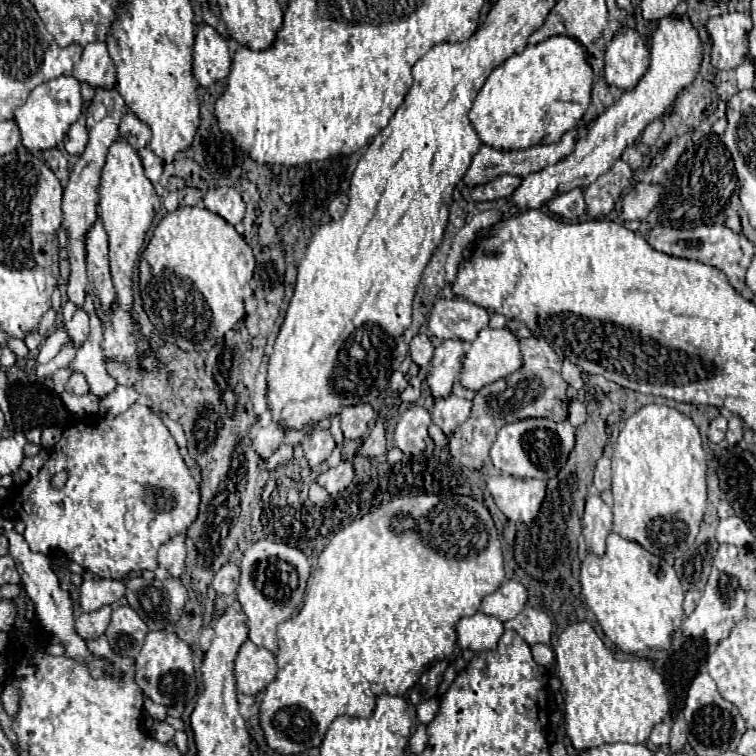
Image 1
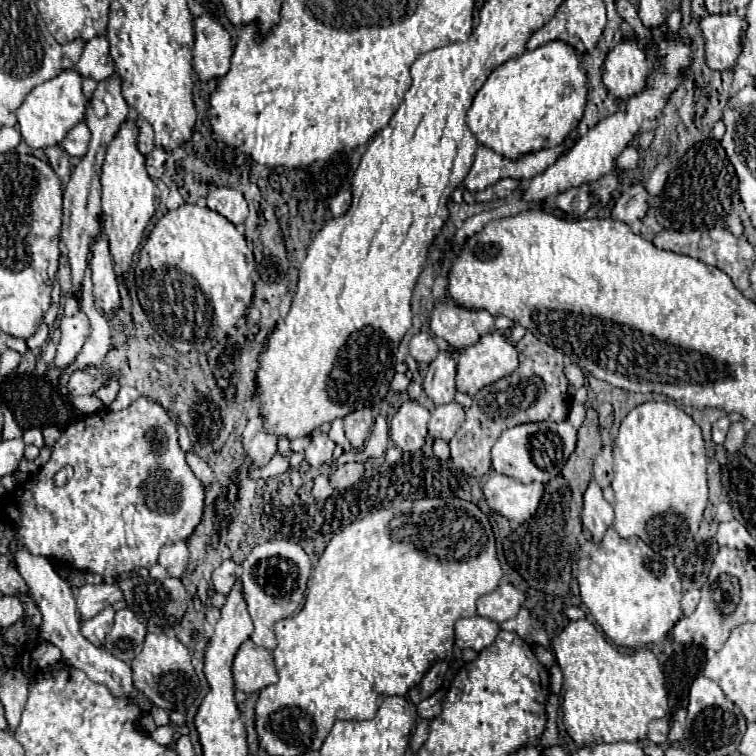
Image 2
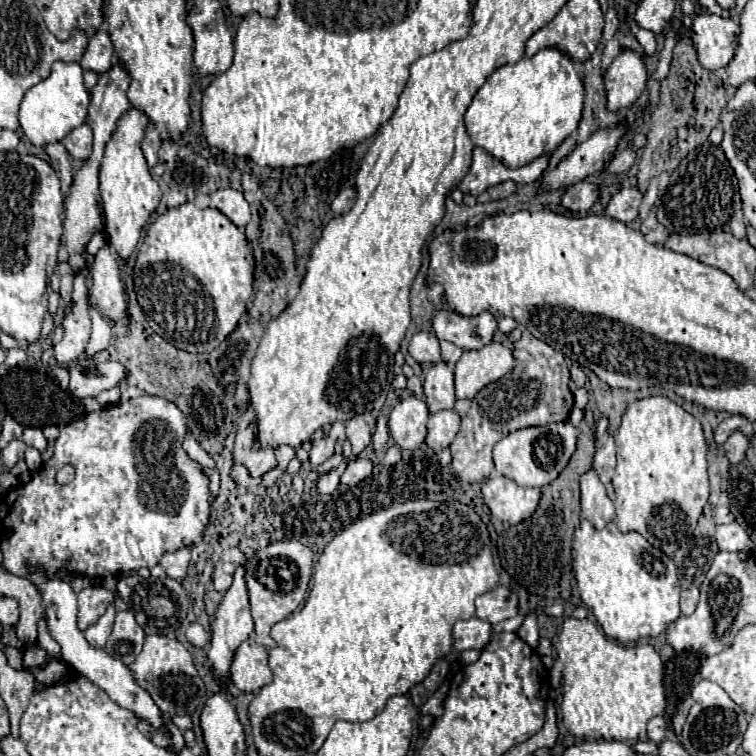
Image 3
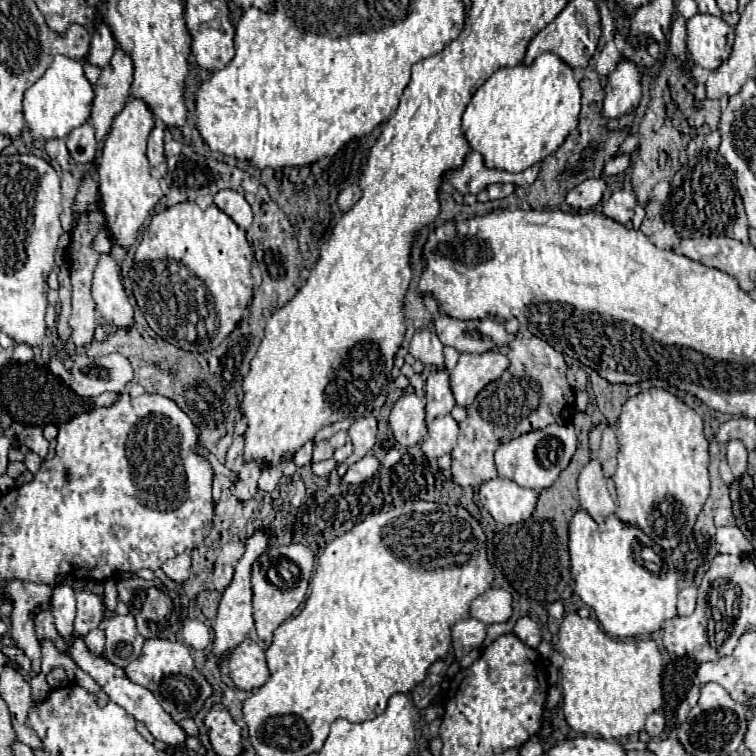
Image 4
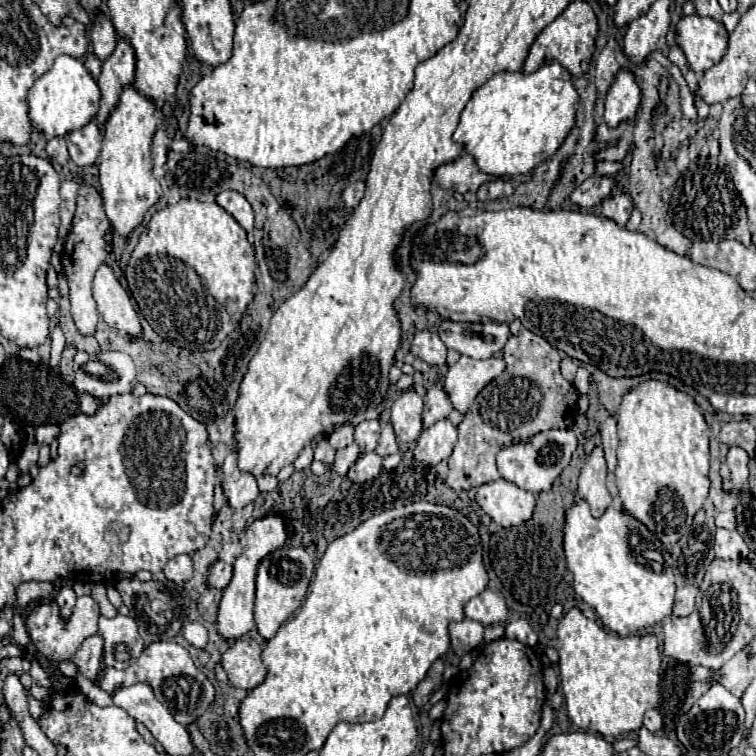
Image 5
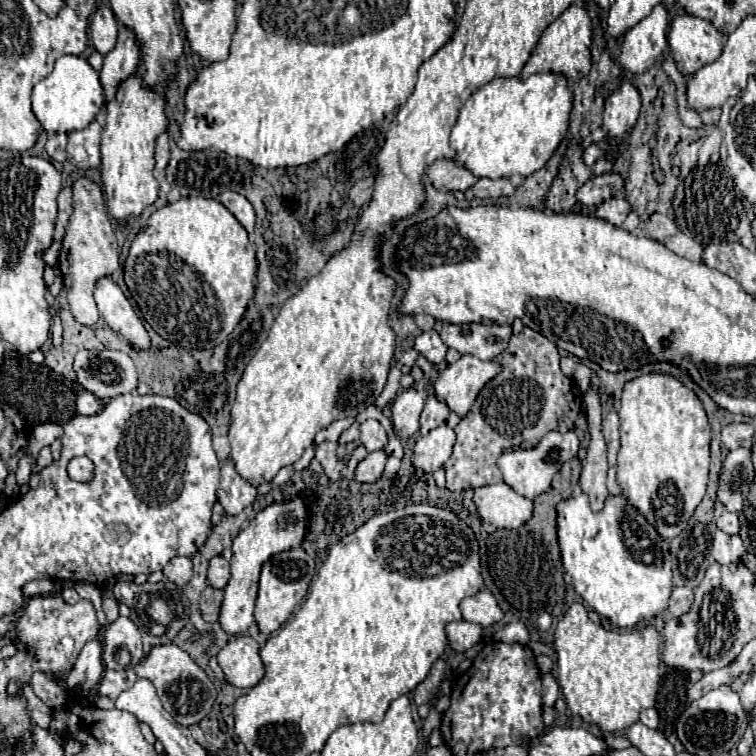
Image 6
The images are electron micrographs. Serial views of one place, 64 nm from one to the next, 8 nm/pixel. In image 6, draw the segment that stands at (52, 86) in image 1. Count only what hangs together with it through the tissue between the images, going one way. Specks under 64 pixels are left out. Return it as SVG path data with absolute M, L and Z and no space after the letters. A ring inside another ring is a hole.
M62 56L52 74L40 80L32 92L32 110L46 132L72 132L86 128L106 104L98 72L82 56Z

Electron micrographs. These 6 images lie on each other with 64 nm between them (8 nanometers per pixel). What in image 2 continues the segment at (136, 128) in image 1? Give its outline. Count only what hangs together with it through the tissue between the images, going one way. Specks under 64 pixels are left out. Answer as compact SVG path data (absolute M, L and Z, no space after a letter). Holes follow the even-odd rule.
M130 114L130 120L134 120L140 128L140 136L138 136L138 148L144 156L148 156L152 150L154 150L154 132L152 132L152 126L144 120L144 118L138 118L136 114Z

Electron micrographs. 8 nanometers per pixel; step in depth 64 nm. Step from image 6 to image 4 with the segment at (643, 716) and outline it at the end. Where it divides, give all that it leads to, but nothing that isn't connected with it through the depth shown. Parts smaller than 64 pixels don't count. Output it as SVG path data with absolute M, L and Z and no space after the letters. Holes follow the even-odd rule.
M652 712L646 718L646 732L648 732L648 736L650 738L658 738L662 734L662 730L664 730L664 718L662 718L662 714Z

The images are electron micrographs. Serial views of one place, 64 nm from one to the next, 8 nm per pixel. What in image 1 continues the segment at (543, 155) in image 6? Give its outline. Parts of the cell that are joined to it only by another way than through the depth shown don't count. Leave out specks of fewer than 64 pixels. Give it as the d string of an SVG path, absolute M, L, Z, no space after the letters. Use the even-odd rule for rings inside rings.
M552 36L536 46L526 46L524 52L510 56L504 64L492 70L486 84L478 92L468 118L478 134L478 138L492 148L498 148L502 152L510 150L522 150L536 144L556 144L560 138L578 126L582 120L588 104L590 104L590 92L592 92L592 68L586 60L586 50L568 36Z

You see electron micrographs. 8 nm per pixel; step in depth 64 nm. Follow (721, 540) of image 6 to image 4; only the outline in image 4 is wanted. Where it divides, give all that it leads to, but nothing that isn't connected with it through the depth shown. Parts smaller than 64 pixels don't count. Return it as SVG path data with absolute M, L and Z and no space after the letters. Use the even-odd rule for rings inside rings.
M726 526L726 528L718 528L716 532L716 550L718 554L748 556L752 554L752 544L742 536L738 526Z

